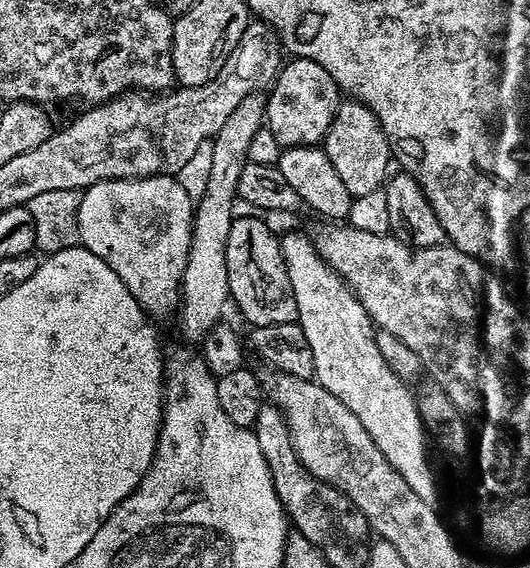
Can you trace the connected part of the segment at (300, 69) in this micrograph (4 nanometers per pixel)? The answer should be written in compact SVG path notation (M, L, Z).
M297 55L294 61L286 60L281 72L272 82L273 90L265 101L264 128L275 135L276 142L282 149L299 147L300 145L320 146L324 142L327 131L335 119L335 111L341 106L343 94L335 79L304 55Z

